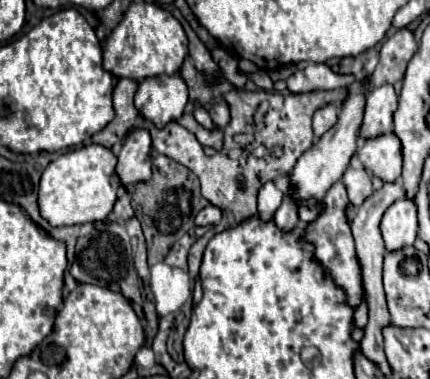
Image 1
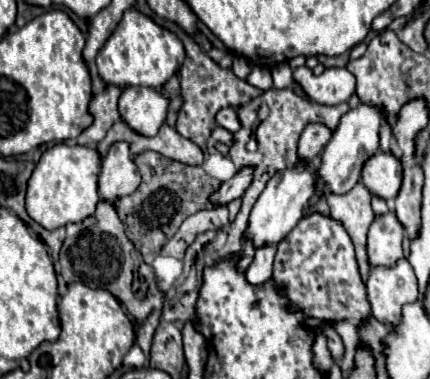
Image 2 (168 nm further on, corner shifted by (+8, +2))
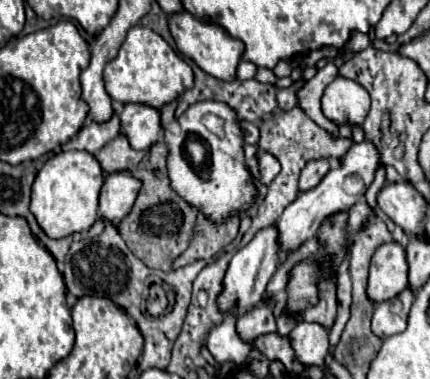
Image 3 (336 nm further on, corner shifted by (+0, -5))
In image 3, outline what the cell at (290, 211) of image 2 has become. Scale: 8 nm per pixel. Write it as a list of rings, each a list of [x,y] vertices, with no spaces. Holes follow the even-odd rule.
[[[270,225],[262,231],[258,231],[256,237],[232,257],[228,271],[224,275],[222,293],[216,297],[218,311],[226,315],[234,309],[244,313],[244,311],[250,311],[252,307],[256,307],[262,301],[266,285],[276,271],[276,261],[278,261],[278,231],[274,225]]]

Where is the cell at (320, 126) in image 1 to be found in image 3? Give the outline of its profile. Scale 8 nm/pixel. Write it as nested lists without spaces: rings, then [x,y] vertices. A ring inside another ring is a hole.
[[[320,159],[320,161],[310,161],[300,175],[300,183],[298,189],[300,191],[308,191],[312,187],[316,187],[316,183],[320,183],[320,179],[330,171],[330,161],[328,159]]]

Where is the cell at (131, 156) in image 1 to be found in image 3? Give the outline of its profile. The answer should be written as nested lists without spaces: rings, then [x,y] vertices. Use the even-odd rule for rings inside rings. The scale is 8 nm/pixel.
[[[112,173],[110,177],[106,177],[98,203],[100,217],[112,223],[124,219],[130,213],[138,191],[140,181],[134,179],[130,173]]]

